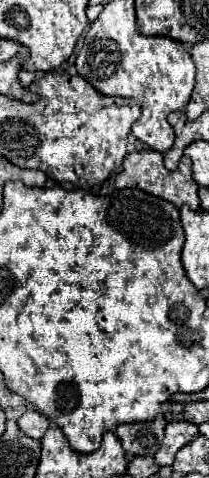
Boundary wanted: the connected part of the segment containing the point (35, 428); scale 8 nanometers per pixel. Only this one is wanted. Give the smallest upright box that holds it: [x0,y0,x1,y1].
[17,411,49,441]

